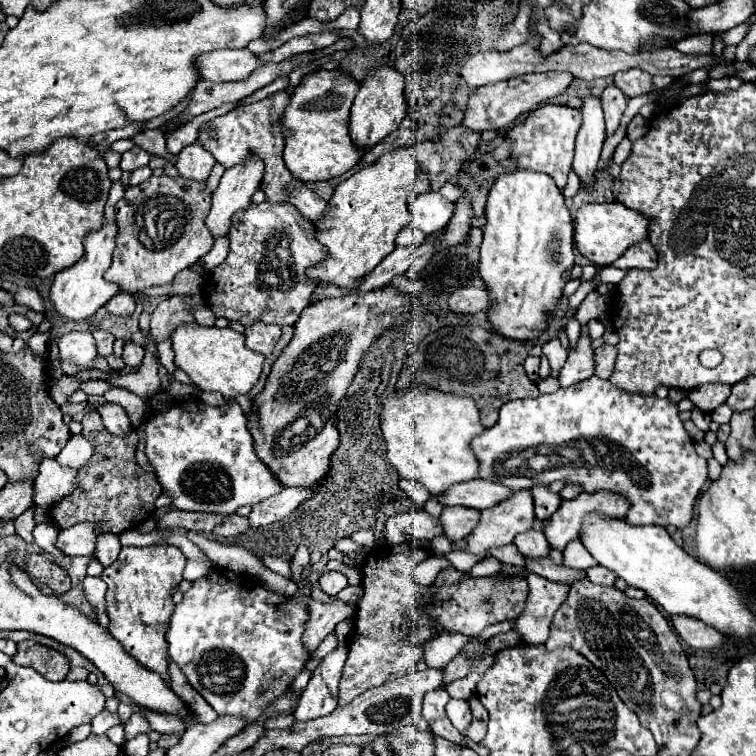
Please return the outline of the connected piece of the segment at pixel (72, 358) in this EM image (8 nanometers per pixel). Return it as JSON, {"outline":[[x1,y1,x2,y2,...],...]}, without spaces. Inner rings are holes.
{"outline":[[68,333,60,341,60,361,74,363,84,371,94,369,94,359,98,357,94,337,90,333]]}

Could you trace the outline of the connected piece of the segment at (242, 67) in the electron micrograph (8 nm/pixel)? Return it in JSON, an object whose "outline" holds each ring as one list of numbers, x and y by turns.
{"outline":[[218,49,196,57,196,71,202,81,222,83,246,79,262,63,248,49]]}

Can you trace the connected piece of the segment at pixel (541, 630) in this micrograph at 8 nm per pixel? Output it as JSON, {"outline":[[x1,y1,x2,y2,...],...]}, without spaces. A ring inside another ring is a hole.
{"outline":[[528,573,528,599,522,615,514,621,512,631,518,633,520,641,526,645,542,645,548,639,548,629,556,609,564,603,568,595,568,585,548,581,540,575]]}

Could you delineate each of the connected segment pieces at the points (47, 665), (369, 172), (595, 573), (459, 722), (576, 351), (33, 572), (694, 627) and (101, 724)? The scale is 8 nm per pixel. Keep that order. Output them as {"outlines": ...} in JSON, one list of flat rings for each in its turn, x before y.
{"outlines":[[[20,641,18,651,12,657,12,661,16,665,28,665,28,667,36,669,50,681,62,681,70,667,70,661,66,655,62,655,50,647,44,647,36,641]],[[412,145,384,153,374,165,364,167,350,179,342,181,328,201,324,217,316,225,316,239,328,247,330,257,312,267,308,277,318,279,320,283,336,283,338,287,356,287,368,271,372,271,392,249,396,249,396,235,412,221,408,201,418,193,428,191,428,173,418,169]],[[600,565,590,567,586,571,586,575,596,585,614,585,614,579,616,579,616,573,612,573,612,571,608,571,606,567,600,567]],[[450,699,448,705,446,705,446,715,448,719,452,721,452,725,460,731,460,733,466,733,470,721,472,721,472,715,470,715,470,707,466,701,462,699]],[[582,327,582,337,578,339,578,345,570,349,568,359,566,359,564,367,560,369,558,381,562,387,570,387,592,375,594,375,594,351,590,347,588,327]],[[40,553,26,555,26,573,38,583,48,585,54,591,54,595,62,595,70,589,70,577,66,575,66,571]],[[672,617,678,635,694,649,714,649,724,645,722,633,692,617]],[[103,710,92,720,91,733,101,735,106,733,110,727,120,724,122,724,122,721,117,713,108,713,108,711]]]}

